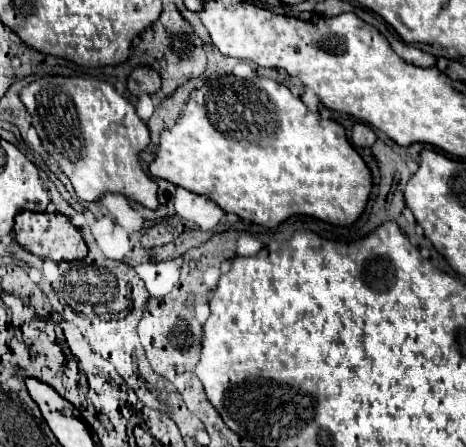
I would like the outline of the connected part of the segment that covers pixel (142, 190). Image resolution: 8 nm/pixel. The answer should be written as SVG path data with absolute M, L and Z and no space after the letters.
M42 76L20 90L20 100L32 116L32 126L36 128L42 146L46 152L60 164L62 172L72 182L80 200L92 202L102 198L108 192L124 194L140 202L146 208L158 208L156 202L156 182L148 178L140 164L138 152L150 142L150 134L146 124L136 114L134 106L114 88L114 84L96 78L80 78L80 76Z

